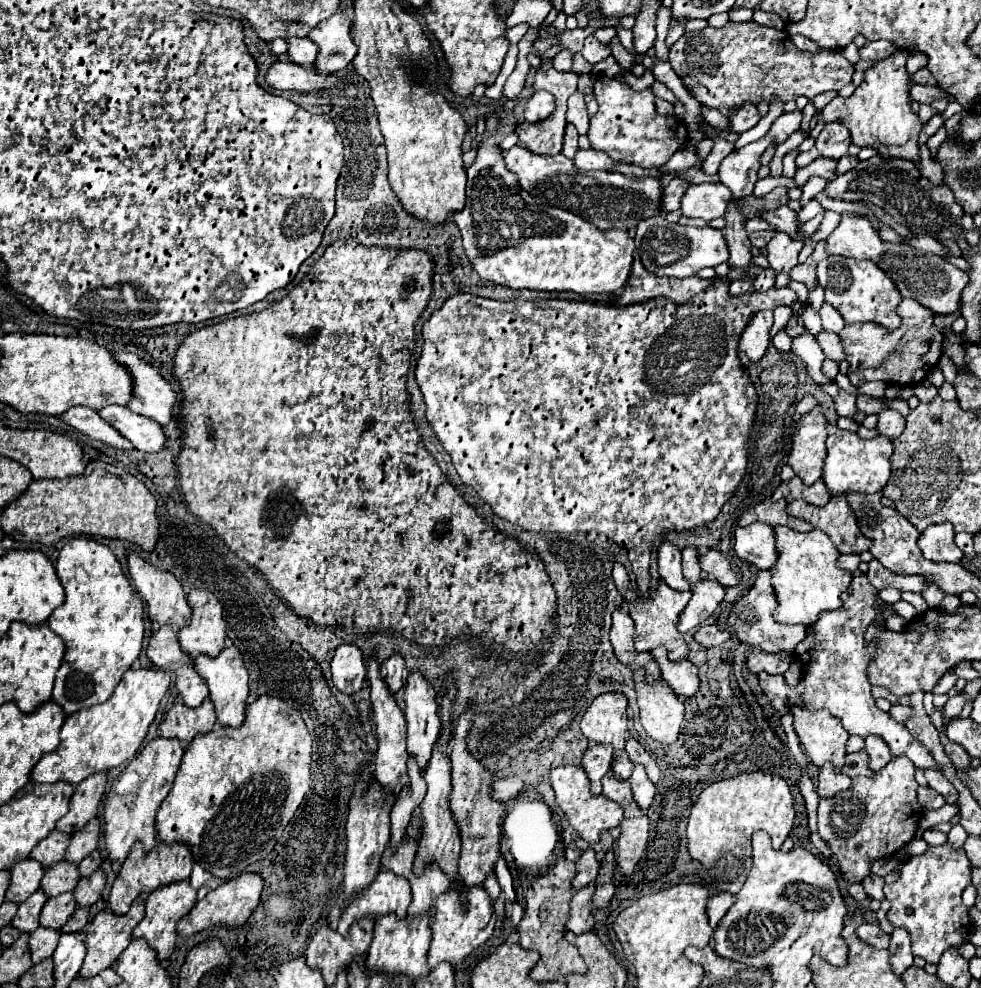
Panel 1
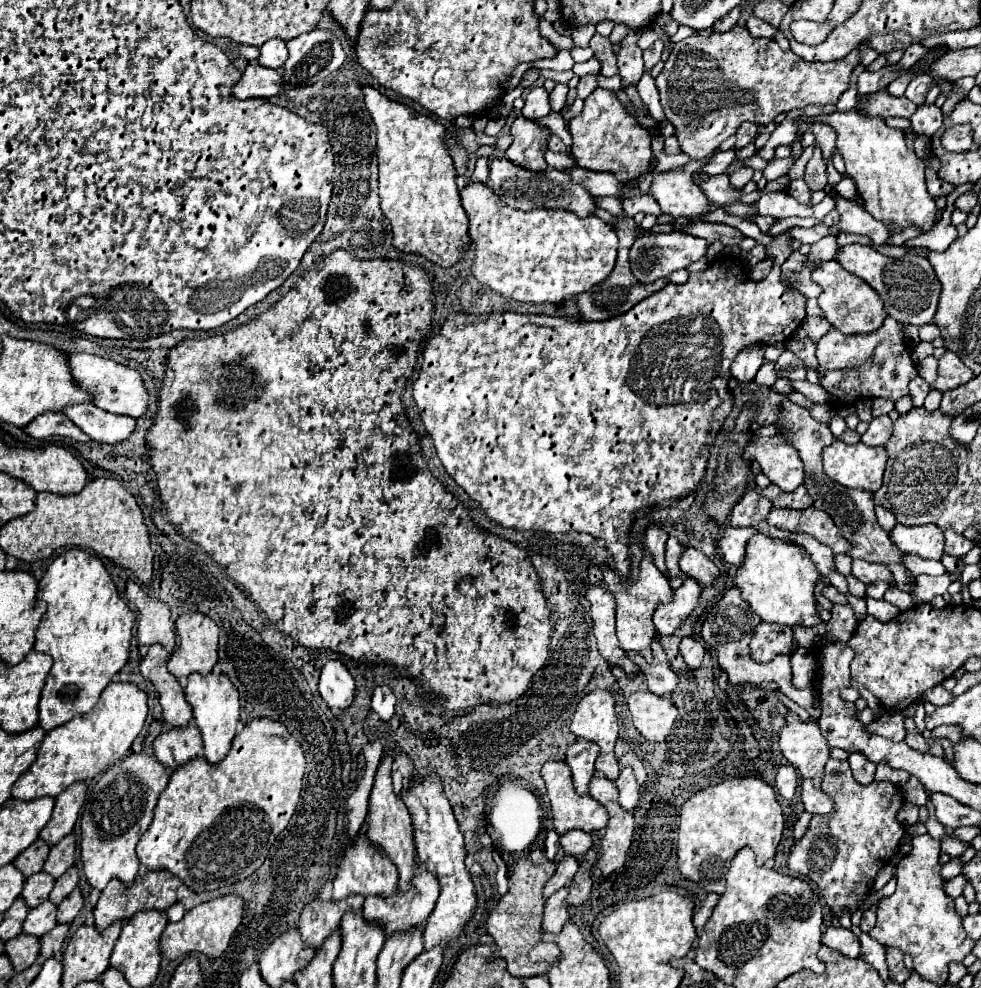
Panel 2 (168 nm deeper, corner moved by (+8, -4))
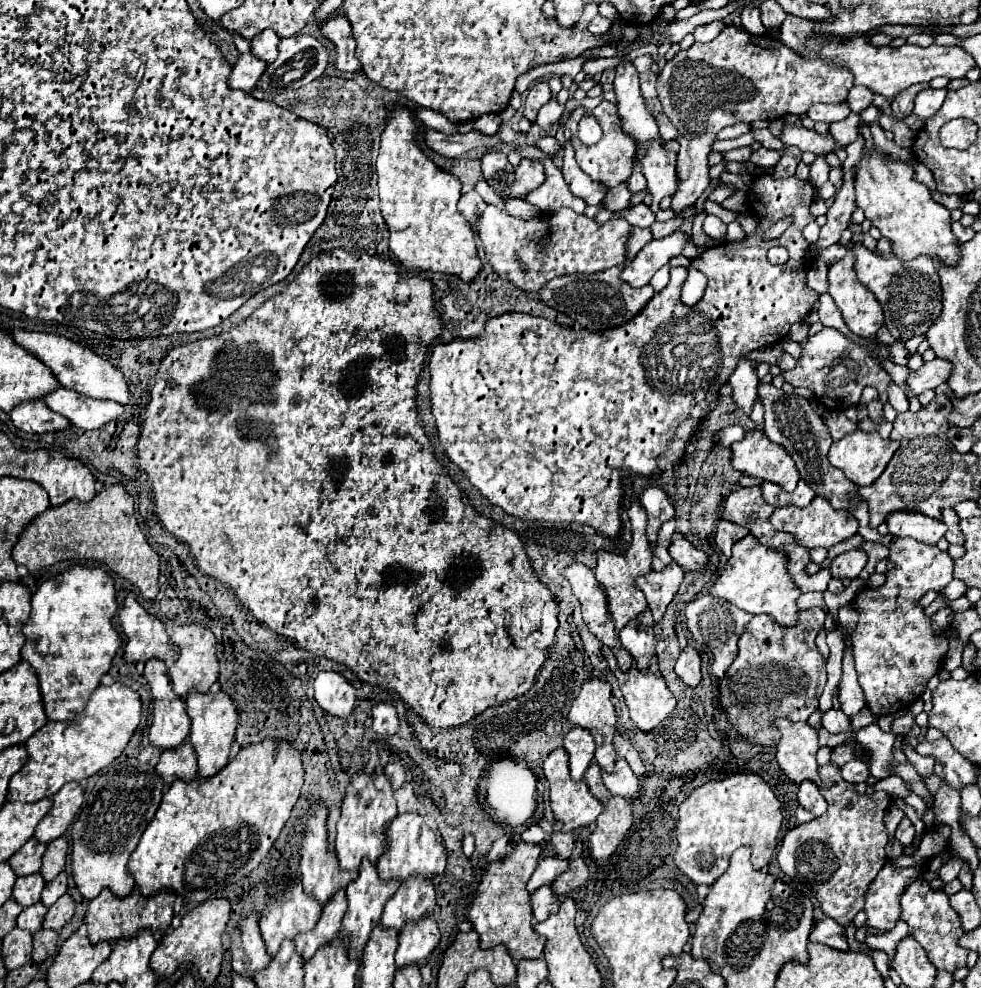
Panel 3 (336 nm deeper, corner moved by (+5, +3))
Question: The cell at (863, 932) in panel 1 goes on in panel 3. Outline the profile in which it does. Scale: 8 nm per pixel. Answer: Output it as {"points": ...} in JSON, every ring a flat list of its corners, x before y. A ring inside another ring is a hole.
{"points":[[831,917,821,919,821,921,813,927,809,941,823,943,823,945,833,947,833,949,839,949,839,951,847,951,847,949,849,949,847,937,845,937,845,929,843,929,835,919,831,919]]}

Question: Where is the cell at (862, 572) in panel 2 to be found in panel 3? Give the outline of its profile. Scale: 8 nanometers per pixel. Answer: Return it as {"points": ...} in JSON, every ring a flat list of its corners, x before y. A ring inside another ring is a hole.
{"points":[[855,549,855,551,847,551,847,553,841,553,837,555,833,561,831,561,831,577,839,577,839,579,855,579,861,569,865,567,867,563,867,555,861,551,861,549]]}

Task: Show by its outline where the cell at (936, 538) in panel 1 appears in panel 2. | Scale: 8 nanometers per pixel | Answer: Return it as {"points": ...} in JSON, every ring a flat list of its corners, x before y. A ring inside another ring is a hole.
{"points":[[896,524,890,538,902,552,916,554,924,560,940,560,944,556,944,530,934,524,910,528]]}

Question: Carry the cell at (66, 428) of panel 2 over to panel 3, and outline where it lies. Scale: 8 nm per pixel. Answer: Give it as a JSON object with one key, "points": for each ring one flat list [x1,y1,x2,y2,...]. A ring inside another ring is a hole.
{"points":[[41,399,23,401,9,413,13,425,25,433,49,433,69,427,69,421,51,409]]}

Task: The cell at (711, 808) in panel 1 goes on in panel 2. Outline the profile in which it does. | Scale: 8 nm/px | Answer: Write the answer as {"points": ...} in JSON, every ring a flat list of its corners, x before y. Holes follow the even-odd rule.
{"points":[[754,776,732,780,726,778,714,786,702,788,692,794,680,810,684,810,684,816,676,830,678,870,706,892,722,894,726,890,726,874,740,848,752,846,757,864,763,866,775,856,776,846,782,840,784,814,776,800,776,792,770,784]]}

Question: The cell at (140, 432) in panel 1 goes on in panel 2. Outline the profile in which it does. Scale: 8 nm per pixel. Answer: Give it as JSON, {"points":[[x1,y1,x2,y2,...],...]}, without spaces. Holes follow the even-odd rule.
{"points":[[74,404,66,408,64,414,94,442,104,442,104,444,124,442,136,428,134,418,104,412,94,404]]}

